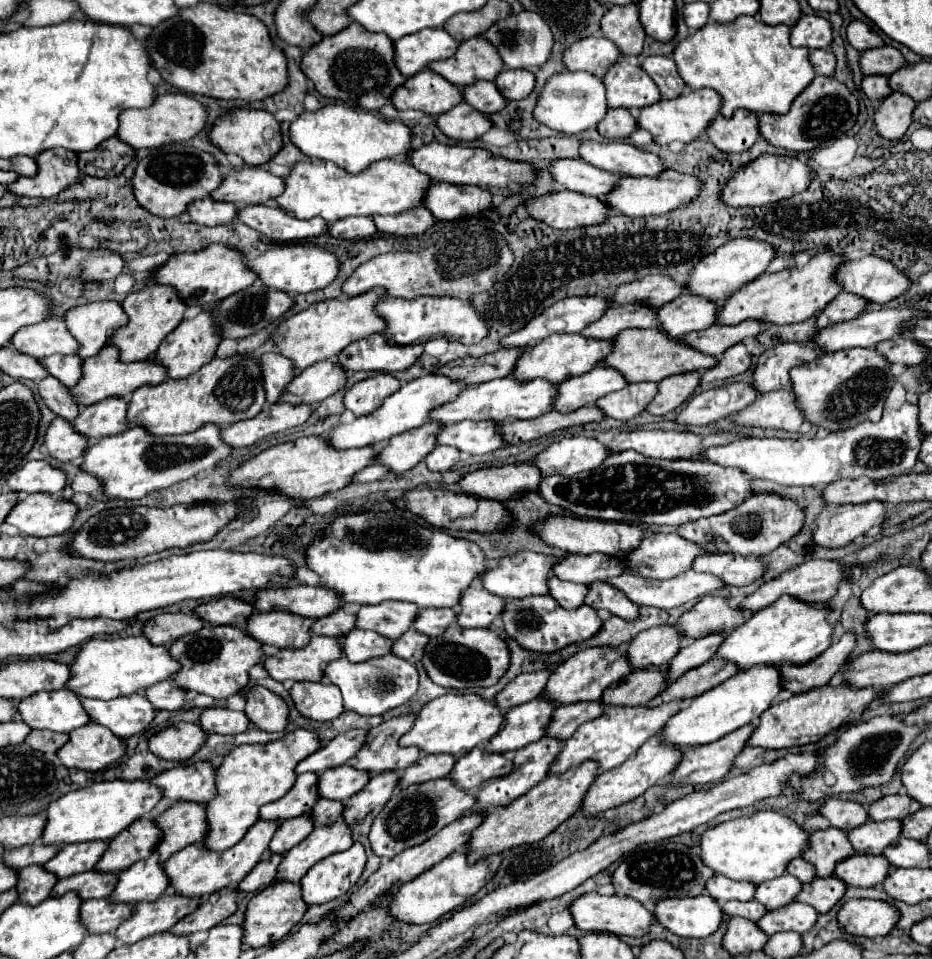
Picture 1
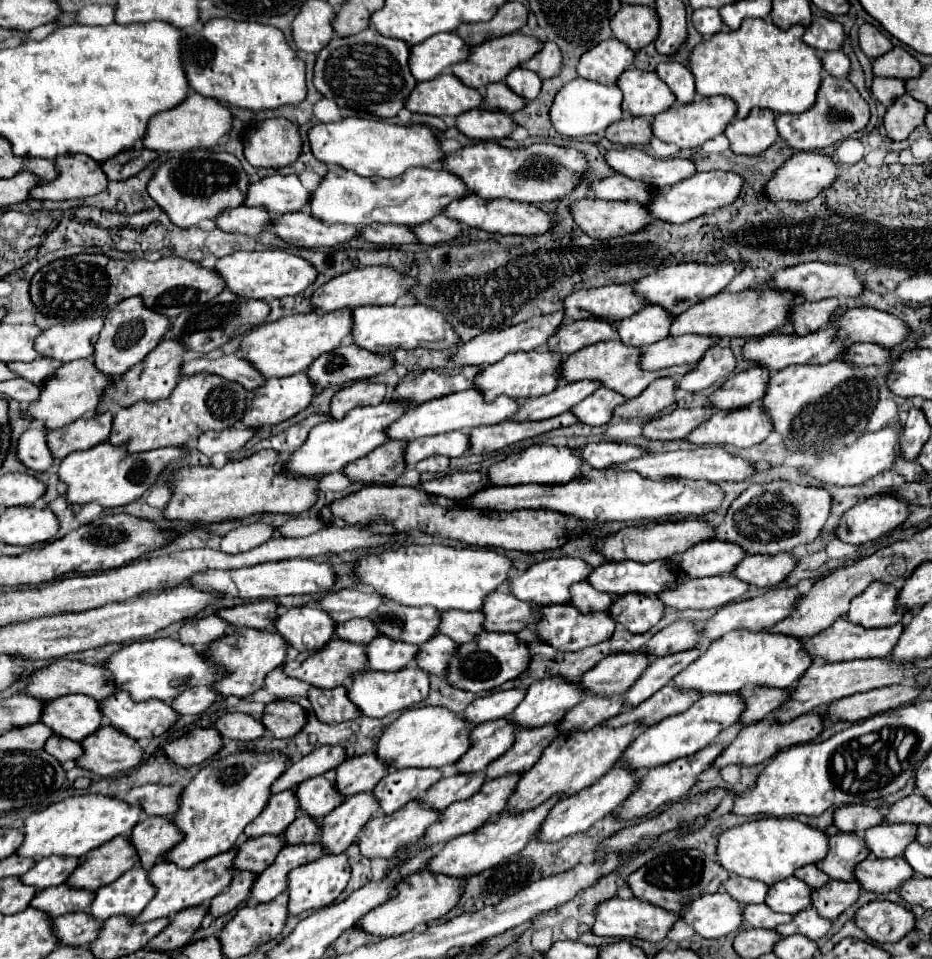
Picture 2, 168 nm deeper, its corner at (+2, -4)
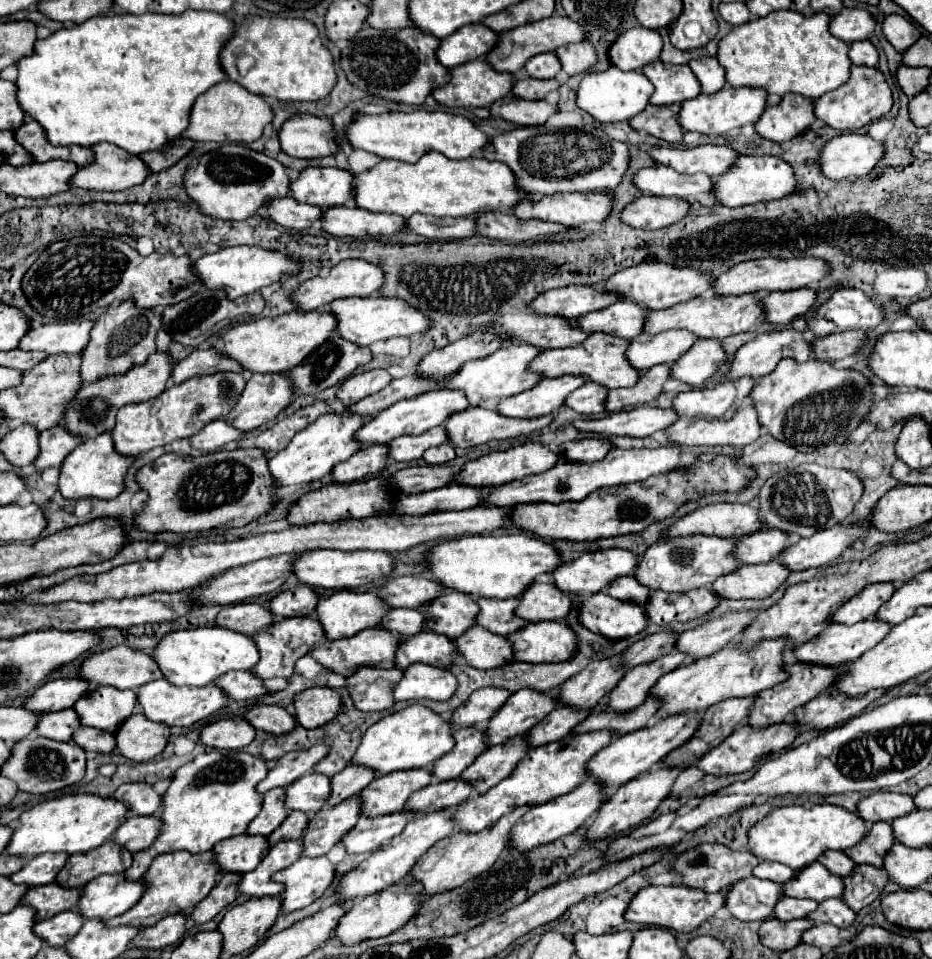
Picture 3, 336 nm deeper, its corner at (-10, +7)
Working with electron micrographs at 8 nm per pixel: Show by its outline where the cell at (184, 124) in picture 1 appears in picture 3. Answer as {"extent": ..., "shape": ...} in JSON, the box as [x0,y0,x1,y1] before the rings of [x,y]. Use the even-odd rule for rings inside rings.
{"extent":[181,79,273,143],"shape":[[[225,79],[195,101],[189,115],[189,127],[181,137],[187,137],[191,141],[251,143],[263,135],[263,129],[267,123],[271,123],[271,119],[273,119],[271,107],[263,97],[253,95],[247,89],[243,89],[239,83]]]}

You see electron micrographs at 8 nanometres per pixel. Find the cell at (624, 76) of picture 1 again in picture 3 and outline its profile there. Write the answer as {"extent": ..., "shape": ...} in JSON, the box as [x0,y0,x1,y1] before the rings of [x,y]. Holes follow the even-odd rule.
{"extent":[643,63,701,105],"shape":[[[649,63],[643,69],[643,75],[653,83],[655,91],[649,99],[651,105],[673,105],[693,99],[701,93],[699,81],[687,65],[669,65],[669,63]]]}

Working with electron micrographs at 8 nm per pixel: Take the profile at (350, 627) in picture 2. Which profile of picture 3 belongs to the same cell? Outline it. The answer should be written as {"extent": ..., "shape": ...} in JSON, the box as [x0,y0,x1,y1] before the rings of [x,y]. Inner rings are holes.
{"extent":[381,609,425,635],"shape":[[[389,609],[381,625],[399,635],[415,635],[425,629],[425,617],[417,609]]]}

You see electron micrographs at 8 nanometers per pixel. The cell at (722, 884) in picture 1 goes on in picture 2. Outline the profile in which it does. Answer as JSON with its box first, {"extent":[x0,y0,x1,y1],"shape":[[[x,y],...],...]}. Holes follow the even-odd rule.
{"extent":[723,874,769,904],"shape":[[[735,874],[727,882],[723,882],[723,888],[727,894],[731,894],[741,904],[759,904],[765,900],[767,890],[769,890],[769,886],[763,884],[761,880],[747,880]]]}

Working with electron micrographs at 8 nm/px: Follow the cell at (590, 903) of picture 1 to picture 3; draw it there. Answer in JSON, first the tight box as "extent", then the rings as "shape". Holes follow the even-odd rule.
{"extent":[625,885,723,931],"shape":[[[669,885],[669,887],[645,887],[641,889],[629,903],[625,911],[625,921],[665,927],[673,931],[693,931],[703,921],[707,921],[717,909],[723,907],[723,893],[703,893],[697,889],[687,889],[683,885]]]}

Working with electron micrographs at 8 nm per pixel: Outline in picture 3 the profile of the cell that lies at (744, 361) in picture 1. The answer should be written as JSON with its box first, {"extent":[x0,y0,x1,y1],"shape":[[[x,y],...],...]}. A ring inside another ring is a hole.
{"extent":[671,339,727,387],"shape":[[[697,339],[695,345],[671,365],[671,377],[687,385],[701,387],[719,371],[719,365],[725,361],[727,355],[719,339]]]}

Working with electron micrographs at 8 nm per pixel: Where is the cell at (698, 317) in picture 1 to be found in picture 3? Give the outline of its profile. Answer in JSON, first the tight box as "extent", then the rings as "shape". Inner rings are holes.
{"extent":[579,301,649,339],"shape":[[[619,301],[615,305],[609,305],[607,309],[587,313],[579,317],[579,325],[587,329],[589,333],[611,333],[623,339],[633,339],[643,333],[645,321],[647,321],[649,309],[641,307],[635,301]]]}

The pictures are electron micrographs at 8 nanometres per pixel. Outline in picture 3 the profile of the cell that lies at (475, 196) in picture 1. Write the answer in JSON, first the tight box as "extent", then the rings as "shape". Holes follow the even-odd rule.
{"extent":[513,193,613,227],"shape":[[[555,193],[543,195],[539,201],[521,199],[513,207],[517,219],[539,219],[577,227],[581,223],[601,223],[613,207],[613,199],[605,193]]]}

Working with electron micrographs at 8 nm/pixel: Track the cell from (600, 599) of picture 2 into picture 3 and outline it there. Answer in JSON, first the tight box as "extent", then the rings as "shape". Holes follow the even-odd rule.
{"extent":[607,577,649,605],"shape":[[[617,577],[617,579],[613,579],[607,587],[607,593],[615,599],[631,601],[631,603],[637,603],[637,605],[645,605],[645,601],[649,597],[649,589],[639,585],[635,581],[635,577]]]}

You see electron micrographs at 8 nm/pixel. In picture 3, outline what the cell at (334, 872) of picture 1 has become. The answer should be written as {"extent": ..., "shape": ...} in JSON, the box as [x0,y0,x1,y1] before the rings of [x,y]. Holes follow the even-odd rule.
{"extent":[275,857,335,911],"shape":[[[301,857],[295,865],[275,873],[275,881],[285,885],[281,895],[283,911],[297,911],[317,901],[335,879],[335,865],[327,857]]]}

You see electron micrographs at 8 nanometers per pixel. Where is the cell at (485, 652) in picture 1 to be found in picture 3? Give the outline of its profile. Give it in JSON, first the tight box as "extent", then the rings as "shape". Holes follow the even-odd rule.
{"extent":[507,621,577,663],"shape":[[[557,621],[529,623],[507,635],[507,641],[513,647],[513,663],[557,663],[577,649],[575,633]]]}

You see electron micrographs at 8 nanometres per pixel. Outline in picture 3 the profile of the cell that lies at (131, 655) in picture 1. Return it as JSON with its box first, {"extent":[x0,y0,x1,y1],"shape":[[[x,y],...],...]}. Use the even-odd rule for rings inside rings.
{"extent":[153,627,259,687],"shape":[[[201,627],[191,631],[171,631],[163,635],[153,651],[153,659],[159,665],[165,681],[171,685],[203,687],[231,669],[251,669],[259,661],[259,651],[253,639],[243,633],[235,633],[223,627]]]}

